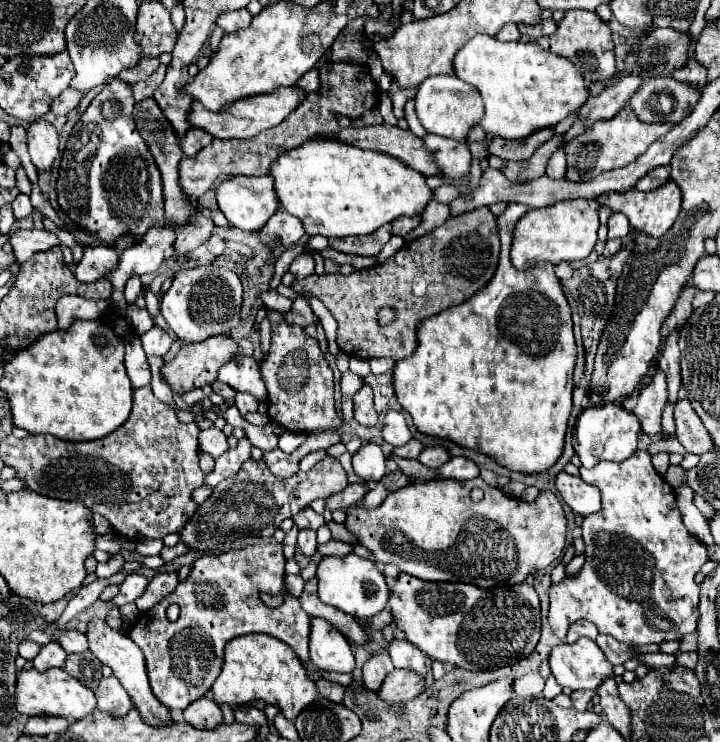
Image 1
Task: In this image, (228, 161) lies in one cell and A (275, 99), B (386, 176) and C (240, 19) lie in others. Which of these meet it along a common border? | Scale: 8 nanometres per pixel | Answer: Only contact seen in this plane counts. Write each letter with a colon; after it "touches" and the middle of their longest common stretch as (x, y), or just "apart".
A: touches (283, 119)
B: touches (290, 150)
C: apart

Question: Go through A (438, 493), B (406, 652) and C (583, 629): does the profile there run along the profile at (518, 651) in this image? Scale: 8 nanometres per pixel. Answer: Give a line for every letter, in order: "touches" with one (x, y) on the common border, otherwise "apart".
A: touches (461, 582)
B: touches (413, 644)
C: apart

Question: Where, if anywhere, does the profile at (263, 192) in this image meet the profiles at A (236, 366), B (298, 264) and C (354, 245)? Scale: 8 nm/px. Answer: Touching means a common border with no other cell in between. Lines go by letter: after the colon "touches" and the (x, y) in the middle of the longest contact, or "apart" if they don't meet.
A: apart
B: apart
C: apart

